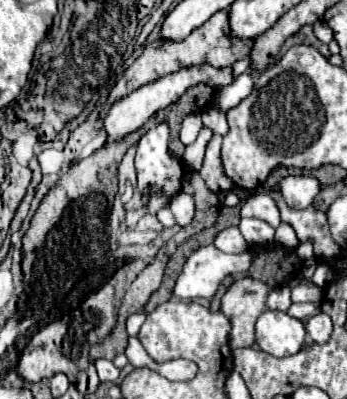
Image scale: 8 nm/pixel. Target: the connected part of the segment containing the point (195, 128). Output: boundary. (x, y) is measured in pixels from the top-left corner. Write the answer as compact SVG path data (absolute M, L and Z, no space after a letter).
M199 113L187 115L185 121L183 121L183 127L181 127L181 143L183 143L183 145L195 143L201 127L203 127L203 123L201 123L201 115L199 115Z

